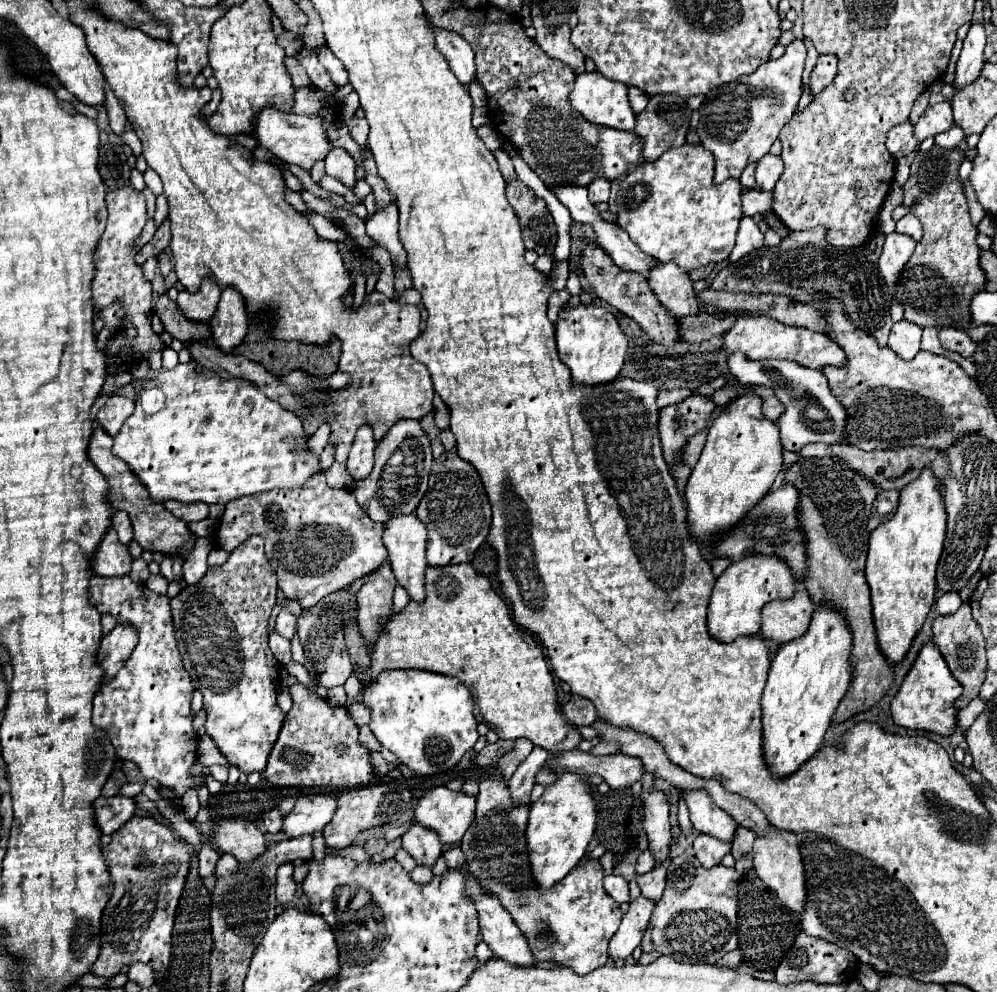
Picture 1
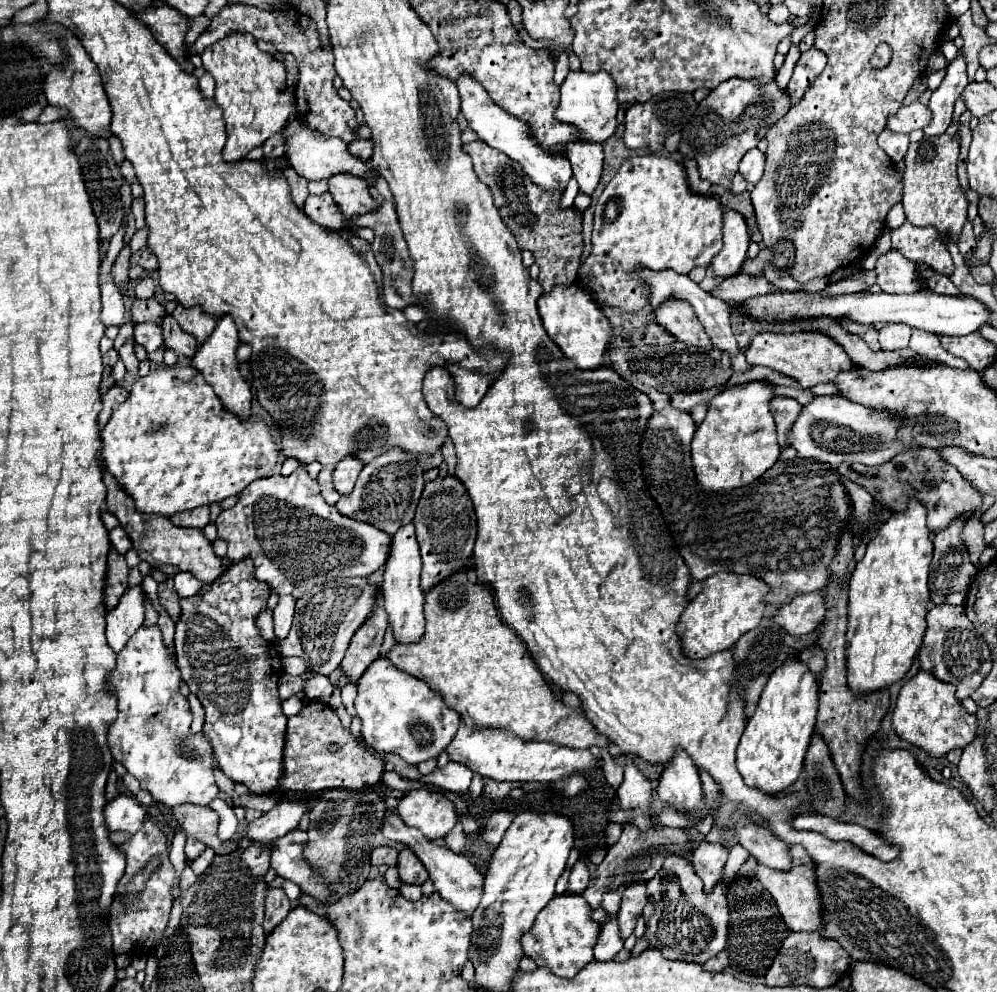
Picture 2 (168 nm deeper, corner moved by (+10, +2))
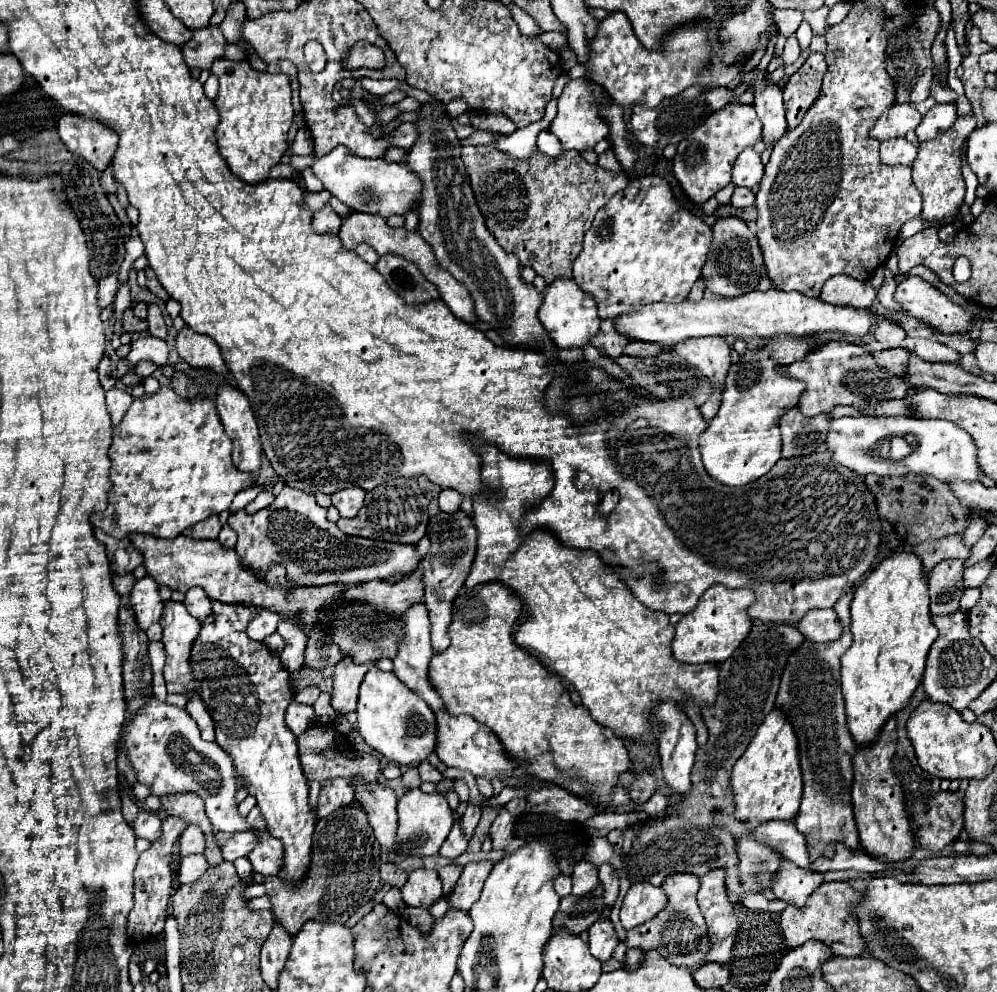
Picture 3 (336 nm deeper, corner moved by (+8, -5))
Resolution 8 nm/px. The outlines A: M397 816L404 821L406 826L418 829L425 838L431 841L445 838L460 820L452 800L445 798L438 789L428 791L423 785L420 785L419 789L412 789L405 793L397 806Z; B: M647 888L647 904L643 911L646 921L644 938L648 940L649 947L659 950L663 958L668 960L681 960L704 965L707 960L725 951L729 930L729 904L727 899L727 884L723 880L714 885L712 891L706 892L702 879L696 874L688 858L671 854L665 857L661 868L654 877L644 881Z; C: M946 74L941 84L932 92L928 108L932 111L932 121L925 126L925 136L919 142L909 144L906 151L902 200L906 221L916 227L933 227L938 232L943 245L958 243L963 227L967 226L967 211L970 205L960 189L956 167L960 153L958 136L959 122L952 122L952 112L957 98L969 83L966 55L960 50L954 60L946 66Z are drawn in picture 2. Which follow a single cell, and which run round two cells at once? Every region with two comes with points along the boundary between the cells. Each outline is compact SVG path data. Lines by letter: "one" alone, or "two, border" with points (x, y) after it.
A: one
B: one
C: two, border (952, 122), (941, 134), (925, 136)

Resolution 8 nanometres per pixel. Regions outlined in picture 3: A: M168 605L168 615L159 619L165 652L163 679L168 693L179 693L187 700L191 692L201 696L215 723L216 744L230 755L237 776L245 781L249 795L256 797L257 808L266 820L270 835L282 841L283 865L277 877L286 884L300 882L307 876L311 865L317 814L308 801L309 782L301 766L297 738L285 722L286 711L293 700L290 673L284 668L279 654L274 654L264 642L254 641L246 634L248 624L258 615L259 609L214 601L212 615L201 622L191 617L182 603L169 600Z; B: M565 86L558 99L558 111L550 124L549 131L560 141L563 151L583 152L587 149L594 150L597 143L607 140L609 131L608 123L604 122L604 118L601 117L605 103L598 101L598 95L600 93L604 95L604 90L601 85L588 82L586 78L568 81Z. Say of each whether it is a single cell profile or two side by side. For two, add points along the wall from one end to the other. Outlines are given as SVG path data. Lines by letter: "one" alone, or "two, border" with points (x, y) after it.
A: two, border (201, 622), (198, 635), (193, 640), (190, 650), (190, 666), (200, 685), (199, 694)
B: one

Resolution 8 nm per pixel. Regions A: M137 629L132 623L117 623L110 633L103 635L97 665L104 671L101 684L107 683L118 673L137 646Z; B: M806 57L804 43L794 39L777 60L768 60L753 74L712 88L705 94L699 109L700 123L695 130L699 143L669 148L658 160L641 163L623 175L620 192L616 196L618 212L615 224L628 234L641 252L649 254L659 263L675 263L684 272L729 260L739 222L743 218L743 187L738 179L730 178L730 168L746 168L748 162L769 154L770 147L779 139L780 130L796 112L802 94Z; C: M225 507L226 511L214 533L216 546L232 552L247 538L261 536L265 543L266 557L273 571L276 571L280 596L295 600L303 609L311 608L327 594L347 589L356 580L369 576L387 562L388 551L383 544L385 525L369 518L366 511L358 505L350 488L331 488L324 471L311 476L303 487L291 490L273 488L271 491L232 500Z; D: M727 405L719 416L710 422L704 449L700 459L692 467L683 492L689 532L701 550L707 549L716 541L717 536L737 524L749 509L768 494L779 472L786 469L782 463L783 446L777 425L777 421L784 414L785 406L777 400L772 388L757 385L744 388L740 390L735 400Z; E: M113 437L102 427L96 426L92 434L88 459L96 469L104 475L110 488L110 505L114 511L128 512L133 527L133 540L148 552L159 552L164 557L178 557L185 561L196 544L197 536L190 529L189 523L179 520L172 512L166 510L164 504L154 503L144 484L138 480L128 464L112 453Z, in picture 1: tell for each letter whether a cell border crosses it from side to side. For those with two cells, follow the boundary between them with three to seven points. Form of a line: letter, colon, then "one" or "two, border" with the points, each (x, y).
A: one
B: two, border (699, 144), (713, 155), (714, 173), (712, 180), (715, 183), (719, 183), (729, 178)
C: one
D: two, border (739, 394), (755, 393), (762, 401), (763, 414), (776, 423)
E: one

